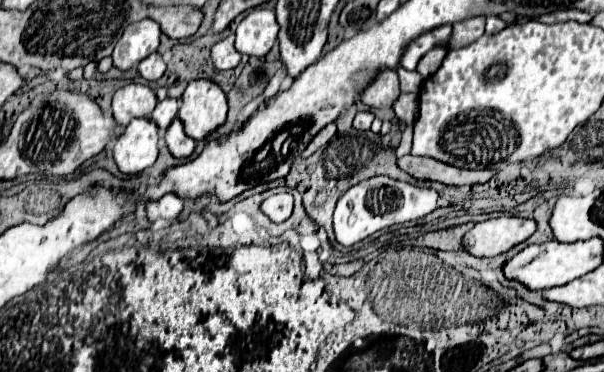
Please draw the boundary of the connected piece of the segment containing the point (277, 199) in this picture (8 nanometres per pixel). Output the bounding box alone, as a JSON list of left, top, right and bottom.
[261,192,293,222]

